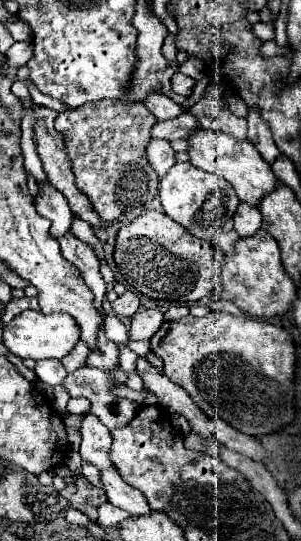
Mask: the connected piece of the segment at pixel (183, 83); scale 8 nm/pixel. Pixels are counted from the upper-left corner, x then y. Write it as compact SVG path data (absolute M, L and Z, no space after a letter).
M175 73L173 79L171 79L171 83L173 83L173 91L175 91L177 95L185 95L185 97L189 97L189 95L193 93L193 85L195 85L195 81L193 81L191 77L183 75L183 73Z

